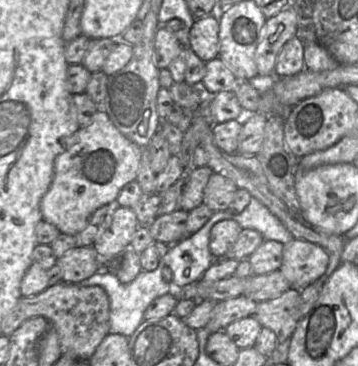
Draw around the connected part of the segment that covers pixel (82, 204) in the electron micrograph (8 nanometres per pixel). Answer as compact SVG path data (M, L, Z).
M99 109L91 124L80 127L70 140L66 140L66 150L59 154L54 162L54 176L51 185L40 202L43 220L56 226L63 234L76 235L84 230L89 216L98 208L116 198L121 189L136 180L144 148L125 137L113 124L108 114Z

